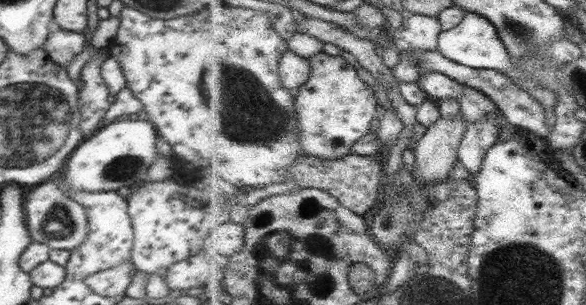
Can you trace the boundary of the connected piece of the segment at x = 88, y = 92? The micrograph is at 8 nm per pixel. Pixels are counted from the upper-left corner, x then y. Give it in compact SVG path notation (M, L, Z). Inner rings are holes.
M109 46L99 49L99 53L89 58L81 69L79 86L79 111L81 122L79 127L83 131L83 139L89 138L102 125L104 114L110 107L109 89L105 79L101 78L101 64L109 58Z

